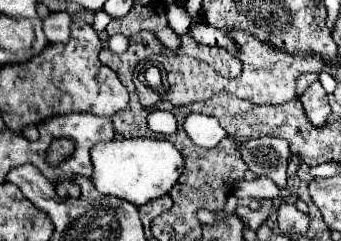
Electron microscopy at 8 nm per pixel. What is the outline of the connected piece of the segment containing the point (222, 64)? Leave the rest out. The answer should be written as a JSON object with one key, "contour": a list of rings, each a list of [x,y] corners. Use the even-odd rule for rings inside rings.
{"contour":[[[186,34],[182,36],[182,44],[176,50],[176,54],[186,54],[186,56],[200,58],[204,62],[210,62],[218,74],[226,74],[226,76],[240,76],[242,74],[242,64],[236,58],[232,58],[226,50],[192,42],[192,38],[188,38]]]}

